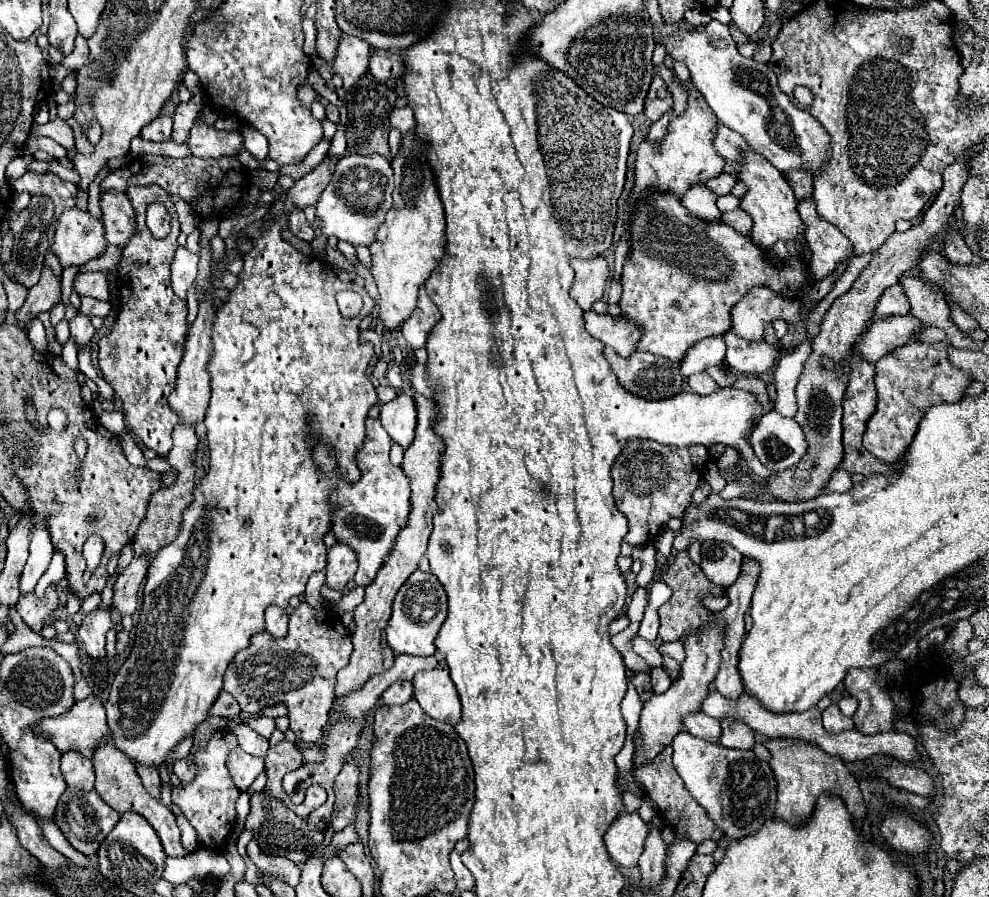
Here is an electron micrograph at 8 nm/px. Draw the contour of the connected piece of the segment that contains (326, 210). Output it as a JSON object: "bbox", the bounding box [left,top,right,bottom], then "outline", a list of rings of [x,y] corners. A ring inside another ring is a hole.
{"bbox":[315,155,393,247],"outline":[[[345,155],[337,161],[333,177],[319,201],[315,203],[319,229],[325,237],[337,237],[347,241],[353,247],[369,247],[375,241],[377,229],[385,221],[385,213],[391,209],[393,193],[393,169],[385,157],[363,157],[363,155]]]}

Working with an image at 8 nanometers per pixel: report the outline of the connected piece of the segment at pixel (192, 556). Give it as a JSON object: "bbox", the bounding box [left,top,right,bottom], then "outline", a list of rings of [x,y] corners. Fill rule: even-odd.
{"bbox":[105,217,377,767],"outline":[[[277,217],[273,221],[273,225],[267,231],[261,231],[261,225],[247,225],[241,233],[249,235],[253,239],[253,249],[243,257],[245,267],[239,273],[241,283],[231,289],[231,297],[227,303],[223,303],[217,311],[217,319],[215,319],[215,329],[213,329],[213,359],[209,363],[209,375],[211,375],[211,403],[209,409],[205,413],[205,425],[207,425],[207,439],[209,439],[209,453],[211,453],[211,469],[209,473],[201,479],[201,483],[195,487],[195,501],[185,509],[183,513],[183,529],[179,533],[179,537],[171,543],[165,545],[163,549],[157,551],[155,559],[149,565],[147,571],[147,579],[145,579],[145,589],[143,589],[143,609],[139,615],[139,623],[135,625],[135,645],[127,657],[127,661],[121,665],[119,673],[115,675],[115,681],[111,685],[111,693],[107,697],[105,709],[107,709],[107,725],[109,725],[109,739],[111,743],[123,751],[131,763],[135,765],[143,765],[143,767],[167,767],[167,757],[169,753],[185,739],[193,737],[195,729],[209,717],[209,709],[213,707],[213,703],[217,701],[221,689],[223,689],[223,675],[225,669],[229,667],[229,663],[233,661],[233,657],[245,649],[249,645],[249,639],[255,633],[261,633],[265,629],[265,609],[269,605],[285,605],[289,607],[289,599],[291,597],[301,597],[307,585],[307,579],[313,571],[323,571],[325,569],[325,561],[327,561],[327,547],[323,545],[323,537],[329,531],[331,525],[331,505],[327,501],[329,489],[335,485],[333,479],[325,479],[321,473],[315,471],[315,463],[309,455],[309,447],[305,443],[305,435],[309,431],[321,431],[331,445],[337,451],[337,459],[339,459],[339,469],[343,473],[343,477],[347,481],[357,481],[361,477],[357,465],[355,465],[355,453],[363,443],[365,437],[365,419],[367,419],[367,411],[377,403],[377,393],[373,383],[367,379],[365,371],[371,363],[373,357],[373,345],[369,341],[361,341],[361,329],[359,323],[361,319],[365,319],[367,315],[373,313],[375,309],[375,301],[369,297],[365,287],[359,287],[355,283],[343,283],[335,273],[333,267],[329,267],[323,261],[317,261],[315,257],[307,257],[303,253],[299,253],[289,241],[283,239],[281,231],[287,229],[287,217]],[[343,289],[351,289],[357,291],[363,301],[365,307],[363,311],[353,317],[347,319],[339,313],[335,295]],[[307,413],[315,413],[317,415],[317,425],[309,425],[307,423]]]}

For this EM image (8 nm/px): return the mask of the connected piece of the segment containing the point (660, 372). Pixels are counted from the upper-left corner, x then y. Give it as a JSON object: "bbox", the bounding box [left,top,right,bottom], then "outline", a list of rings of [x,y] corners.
{"bbox":[603,347,683,401],"outline":[[[605,347],[603,349],[603,355],[605,359],[609,361],[613,373],[617,375],[619,379],[619,385],[637,395],[637,397],[643,397],[643,399],[653,399],[653,401],[659,401],[659,399],[669,399],[673,395],[677,395],[681,391],[681,383],[683,383],[683,377],[679,375],[679,365],[673,365],[669,359],[665,357],[657,357],[657,355],[651,355],[651,353],[633,353],[631,357],[623,359],[619,357],[613,349]]]}

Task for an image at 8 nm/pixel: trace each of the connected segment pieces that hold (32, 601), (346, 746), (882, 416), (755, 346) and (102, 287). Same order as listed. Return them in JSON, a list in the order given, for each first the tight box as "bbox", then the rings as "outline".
[{"bbox":[17,585,59,633],"outline":[[[49,585],[47,591],[45,591],[45,595],[43,595],[43,599],[35,599],[33,593],[22,596],[22,599],[17,603],[17,611],[20,616],[23,617],[23,621],[25,621],[35,633],[39,633],[41,627],[43,627],[43,623],[45,623],[45,619],[47,619],[49,615],[53,615],[53,611],[57,609],[57,605],[59,605],[59,599],[57,599],[55,587]]]},{"bbox":[283,655,437,829],"outline":[[[395,655],[395,663],[391,669],[387,669],[385,673],[379,673],[379,675],[373,675],[365,681],[365,685],[361,689],[353,689],[349,691],[347,695],[343,697],[337,697],[335,703],[333,703],[333,709],[331,709],[331,723],[325,727],[323,731],[323,743],[319,745],[319,753],[323,755],[323,761],[321,763],[303,763],[299,769],[295,771],[289,771],[289,775],[283,777],[283,789],[287,791],[289,799],[295,803],[295,805],[301,805],[303,799],[305,799],[305,791],[309,785],[313,783],[319,783],[327,789],[329,797],[327,801],[323,803],[323,807],[315,809],[307,823],[311,829],[327,829],[329,827],[329,821],[331,821],[331,813],[333,813],[333,803],[335,803],[335,793],[333,793],[333,783],[335,783],[335,777],[339,775],[341,767],[343,767],[343,761],[345,757],[351,753],[351,749],[357,747],[357,741],[361,737],[361,729],[363,729],[363,723],[367,719],[367,713],[375,707],[375,703],[379,701],[381,693],[393,685],[395,681],[411,681],[413,675],[417,671],[427,671],[427,669],[433,669],[437,667],[437,659],[431,655],[431,657],[415,657],[415,655]]]},{"bbox":[863,341,973,463],"outline":[[[909,341],[901,349],[885,355],[877,361],[877,411],[867,423],[867,431],[863,435],[863,445],[869,453],[873,453],[883,463],[899,463],[903,455],[909,451],[909,445],[915,439],[917,427],[925,417],[927,409],[939,403],[955,403],[963,397],[963,391],[971,385],[973,375],[961,371],[949,361],[947,355],[949,343],[923,343]]]},{"bbox":[725,331,779,375],"outline":[[[733,331],[725,333],[725,343],[727,343],[725,365],[739,373],[763,375],[775,365],[775,359],[779,355],[777,347],[767,345],[765,341],[757,343],[741,341]]]},{"bbox":[73,273,109,299],"outline":[[[81,273],[75,277],[73,289],[77,295],[89,295],[97,299],[109,299],[109,285],[105,273]]]}]

